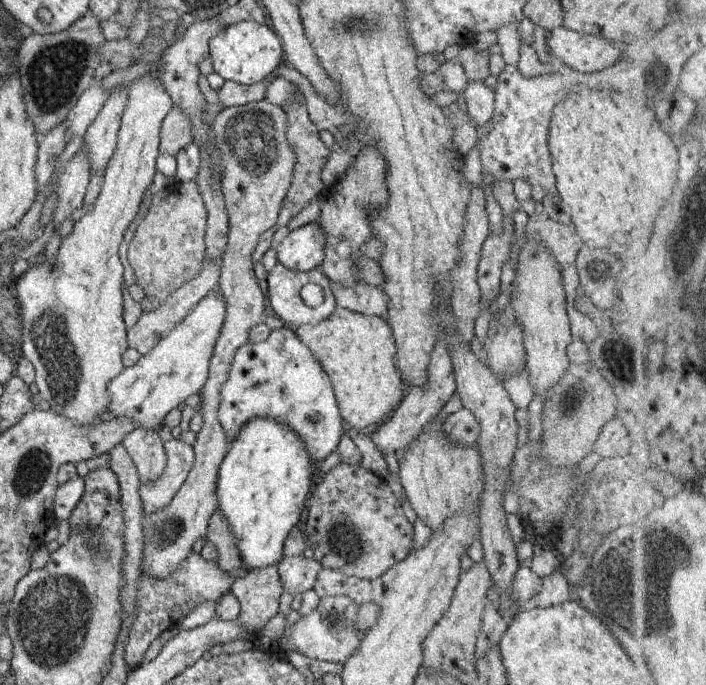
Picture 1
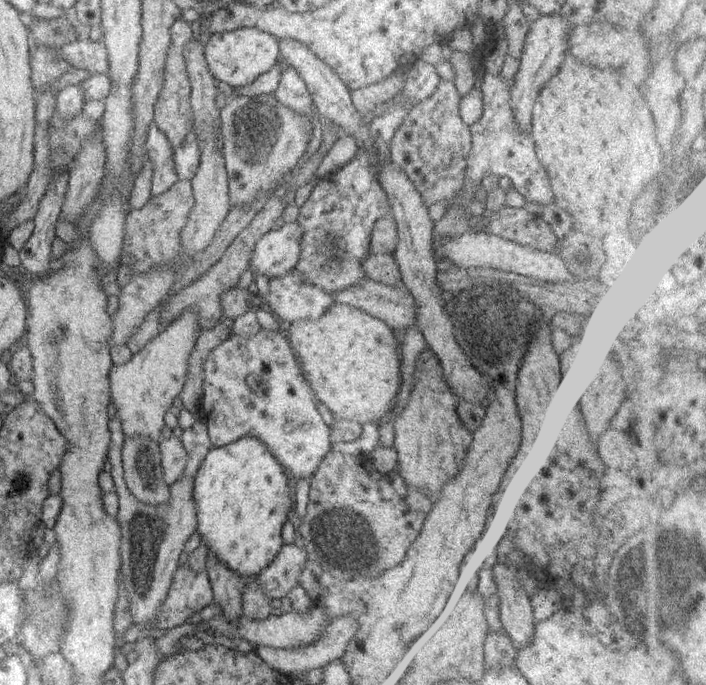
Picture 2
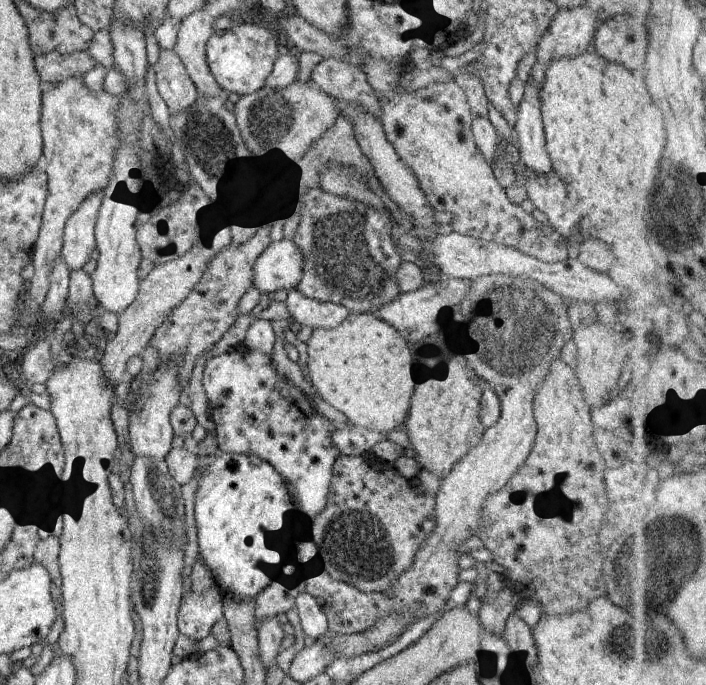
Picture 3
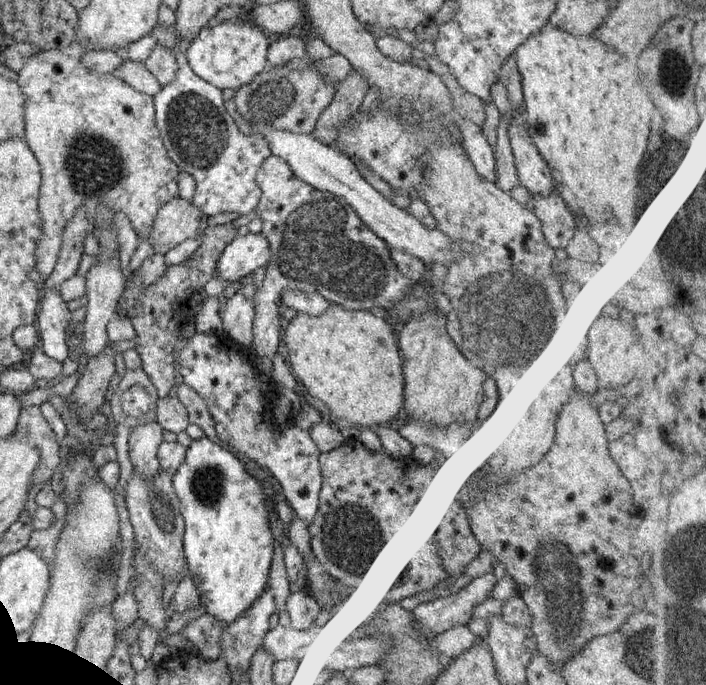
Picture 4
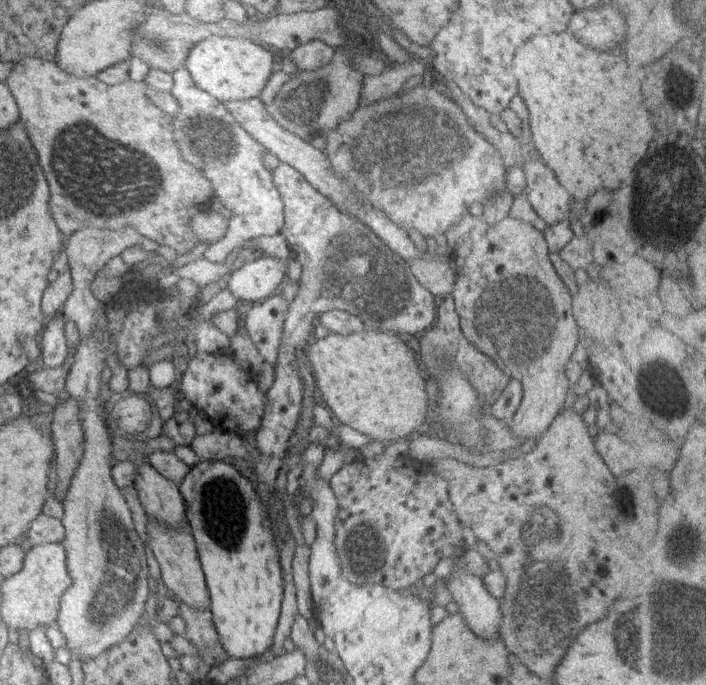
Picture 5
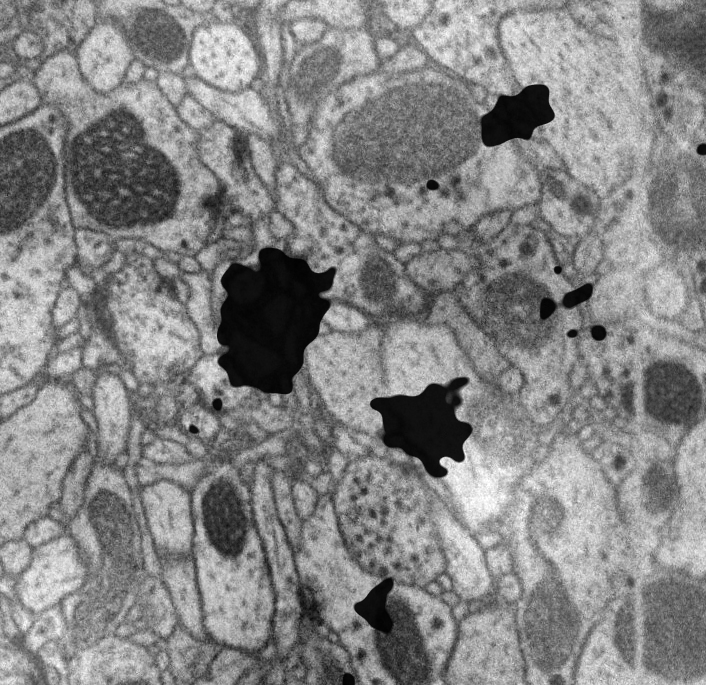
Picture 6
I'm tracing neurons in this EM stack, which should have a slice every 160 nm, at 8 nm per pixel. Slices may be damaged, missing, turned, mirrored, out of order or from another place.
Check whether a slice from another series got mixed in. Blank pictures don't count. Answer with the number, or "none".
none

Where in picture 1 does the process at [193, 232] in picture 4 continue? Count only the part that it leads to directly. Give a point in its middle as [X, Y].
[167, 249]

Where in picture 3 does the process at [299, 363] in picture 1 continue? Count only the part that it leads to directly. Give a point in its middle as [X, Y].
[256, 412]

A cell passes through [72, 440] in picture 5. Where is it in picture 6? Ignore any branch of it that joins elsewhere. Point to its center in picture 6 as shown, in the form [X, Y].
[72, 497]

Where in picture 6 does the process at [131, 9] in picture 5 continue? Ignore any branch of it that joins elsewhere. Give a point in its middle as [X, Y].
[102, 59]

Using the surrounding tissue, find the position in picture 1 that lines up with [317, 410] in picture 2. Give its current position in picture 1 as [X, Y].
[328, 418]

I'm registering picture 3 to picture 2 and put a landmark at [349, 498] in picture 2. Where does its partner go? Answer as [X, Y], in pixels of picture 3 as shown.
[357, 504]

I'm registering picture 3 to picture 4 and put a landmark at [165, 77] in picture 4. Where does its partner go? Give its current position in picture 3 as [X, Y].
[175, 84]

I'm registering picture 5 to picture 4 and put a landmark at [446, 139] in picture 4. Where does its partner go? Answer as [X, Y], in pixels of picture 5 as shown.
[457, 160]

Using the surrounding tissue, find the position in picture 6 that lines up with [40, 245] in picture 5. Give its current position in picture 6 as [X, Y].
[45, 248]

